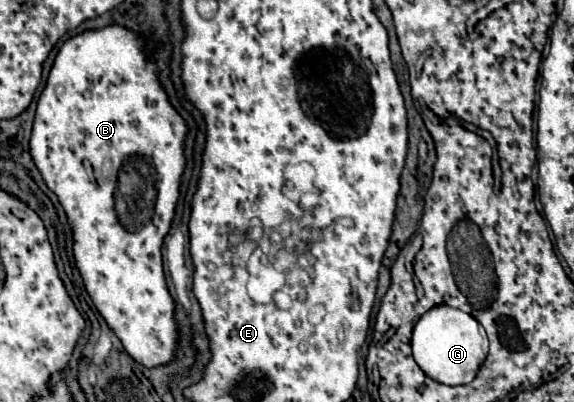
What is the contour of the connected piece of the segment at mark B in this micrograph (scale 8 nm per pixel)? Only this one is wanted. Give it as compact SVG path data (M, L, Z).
M108 25L104 29L98 31L86 31L82 35L76 35L72 39L68 39L54 61L54 67L50 71L48 83L38 99L38 109L36 109L36 119L34 119L34 127L32 127L32 137L30 137L30 153L32 159L44 179L44 183L48 185L48 189L58 197L70 225L72 225L72 239L74 239L74 259L76 259L76 267L82 275L86 293L90 295L92 303L96 305L98 313L104 317L104 321L108 323L108 327L114 331L114 335L122 341L126 353L130 353L130 357L134 357L134 361L138 361L140 365L146 367L154 367L154 365L162 365L168 363L174 357L176 351L176 343L178 343L178 325L174 321L174 301L168 293L166 281L164 281L164 269L162 269L162 239L166 237L170 223L174 219L174 209L176 209L176 201L178 201L178 187L180 185L168 185L168 183L178 183L180 175L184 171L184 139L186 139L186 123L184 119L174 111L174 107L168 101L168 95L164 93L164 89L158 83L156 77L156 63L150 61L144 53L144 39L138 37L138 33L128 31L120 25Z

